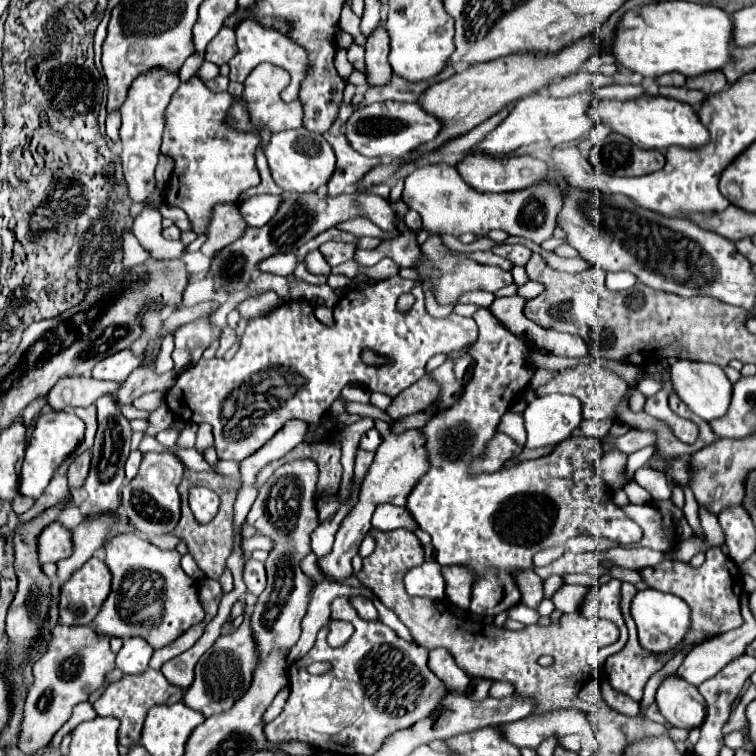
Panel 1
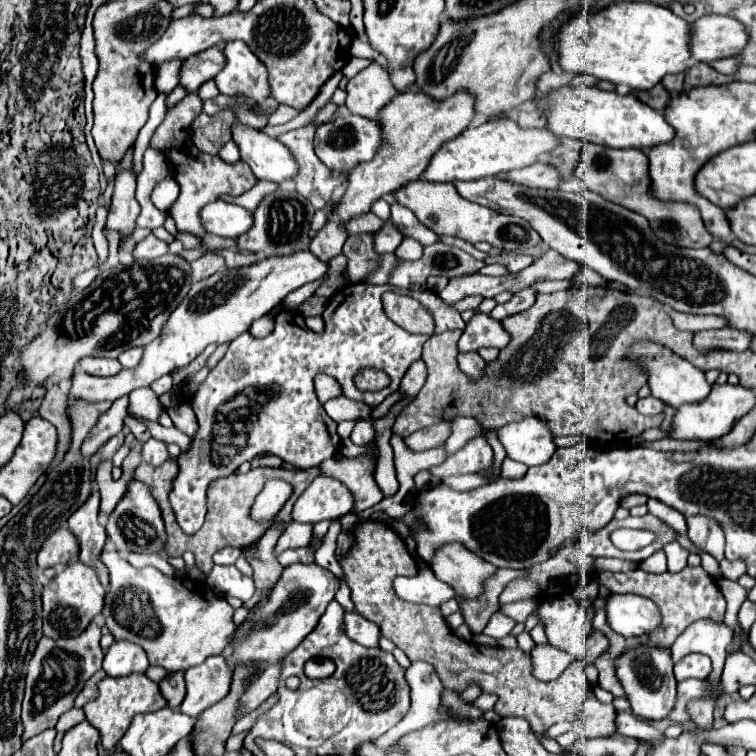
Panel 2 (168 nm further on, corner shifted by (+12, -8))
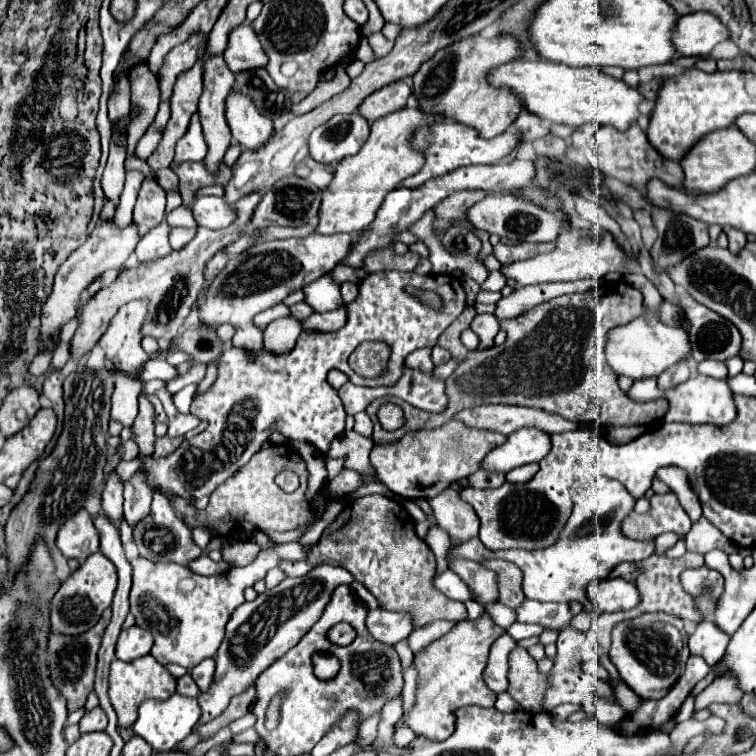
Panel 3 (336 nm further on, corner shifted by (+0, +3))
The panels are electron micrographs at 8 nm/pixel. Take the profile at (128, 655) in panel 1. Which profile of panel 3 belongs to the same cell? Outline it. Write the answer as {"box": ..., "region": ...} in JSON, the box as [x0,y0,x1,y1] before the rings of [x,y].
{"box":[116,625,152,661],"region":[[[138,625],[130,629],[122,629],[118,637],[118,647],[116,647],[116,657],[120,661],[134,661],[138,657],[144,657],[152,649],[152,633],[148,629],[142,629]]]}

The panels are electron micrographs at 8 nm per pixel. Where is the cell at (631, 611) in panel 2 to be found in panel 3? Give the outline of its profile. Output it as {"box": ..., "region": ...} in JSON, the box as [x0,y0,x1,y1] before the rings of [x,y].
{"box":[586,577,640,613],"region":[[[616,577],[616,579],[604,579],[604,581],[592,581],[586,587],[588,599],[600,607],[604,613],[614,613],[614,611],[628,611],[636,607],[640,601],[638,589],[634,583]]]}

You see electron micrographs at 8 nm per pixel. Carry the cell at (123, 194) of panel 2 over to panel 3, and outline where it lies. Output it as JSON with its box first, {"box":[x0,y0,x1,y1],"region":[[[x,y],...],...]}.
{"box":[40,223,138,343],"region":[[[100,223],[98,227],[94,227],[92,235],[88,237],[88,241],[78,247],[58,269],[56,277],[54,277],[54,289],[50,293],[50,297],[46,299],[46,303],[42,305],[42,329],[40,329],[40,343],[48,343],[52,337],[60,335],[64,325],[68,321],[72,321],[78,315],[78,307],[80,307],[80,295],[82,291],[100,275],[104,275],[108,269],[120,269],[122,263],[130,257],[130,253],[134,251],[138,243],[136,237],[136,229],[132,229],[132,223],[126,229],[116,229],[114,223]]]}

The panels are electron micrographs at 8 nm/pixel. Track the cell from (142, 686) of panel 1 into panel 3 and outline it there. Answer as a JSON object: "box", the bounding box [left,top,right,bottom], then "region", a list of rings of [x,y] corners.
{"box":[110,655,176,727],"region":[[[144,655],[140,659],[128,661],[128,663],[116,659],[110,665],[110,699],[112,699],[114,711],[118,715],[120,727],[130,727],[136,721],[138,707],[146,699],[168,699],[174,693],[176,693],[176,679],[152,655]]]}

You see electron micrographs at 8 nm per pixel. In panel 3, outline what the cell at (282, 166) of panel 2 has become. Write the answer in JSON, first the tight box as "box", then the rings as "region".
{"box":[226,91,272,149],"region":[[[232,91],[226,97],[226,123],[232,131],[232,137],[240,141],[246,149],[258,149],[272,137],[272,121],[250,103],[250,97],[244,93]]]}

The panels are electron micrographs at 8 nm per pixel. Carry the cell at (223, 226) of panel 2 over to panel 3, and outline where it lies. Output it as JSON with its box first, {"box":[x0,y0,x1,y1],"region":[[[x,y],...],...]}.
{"box":[192,197,236,229],"region":[[[200,197],[192,203],[192,215],[198,227],[206,229],[224,229],[230,225],[232,217],[236,217],[230,203],[222,197]]]}

